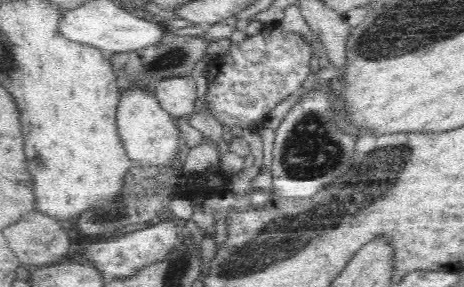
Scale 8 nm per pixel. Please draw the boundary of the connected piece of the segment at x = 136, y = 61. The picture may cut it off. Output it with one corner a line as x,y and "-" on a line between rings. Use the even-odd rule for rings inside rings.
231,16
224,21
208,25
208,30
202,36
182,36
173,32
167,32
162,37
162,40
154,46
109,56
112,70
116,75
119,95
133,86
152,88
157,82
167,78
190,76
193,67
207,54
209,43
213,43
217,39
229,38
232,31
236,28
237,21
235,16

